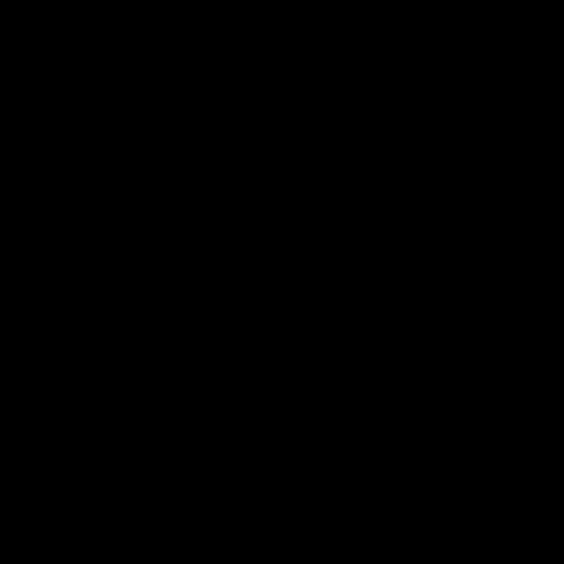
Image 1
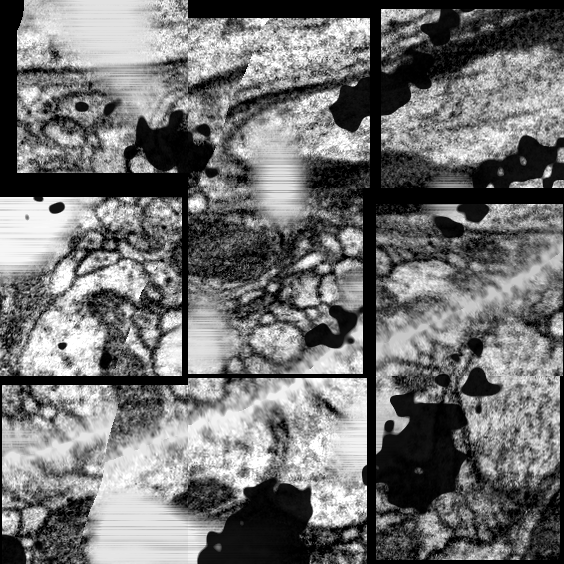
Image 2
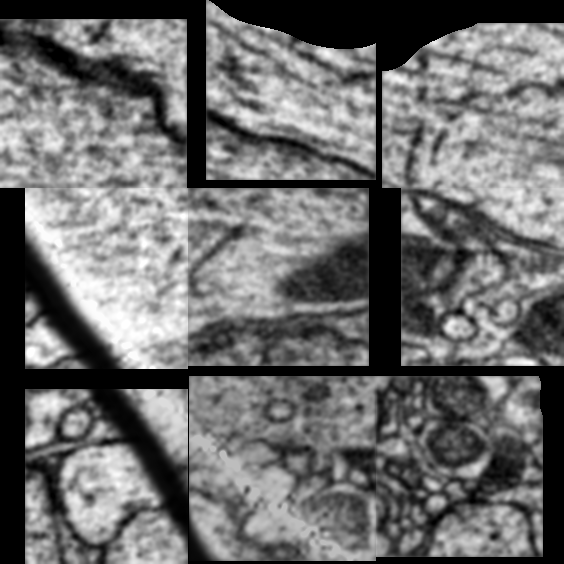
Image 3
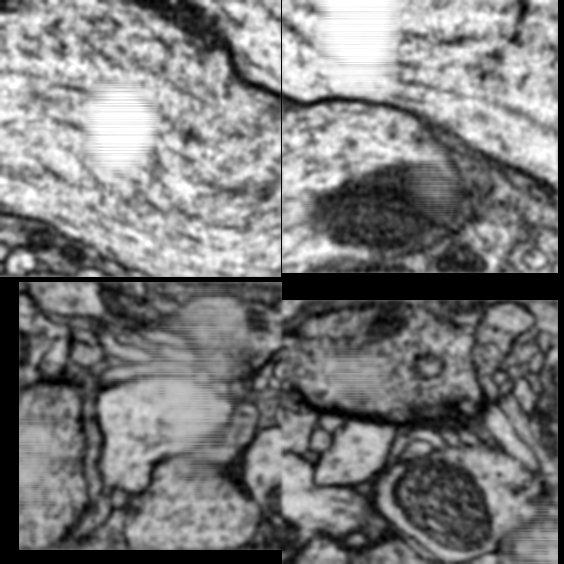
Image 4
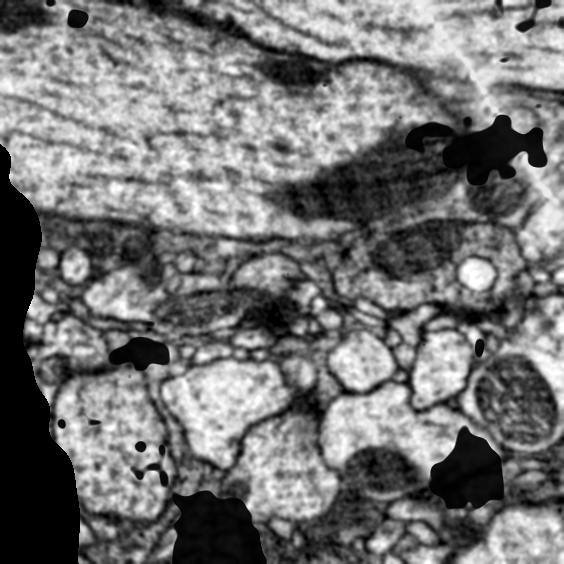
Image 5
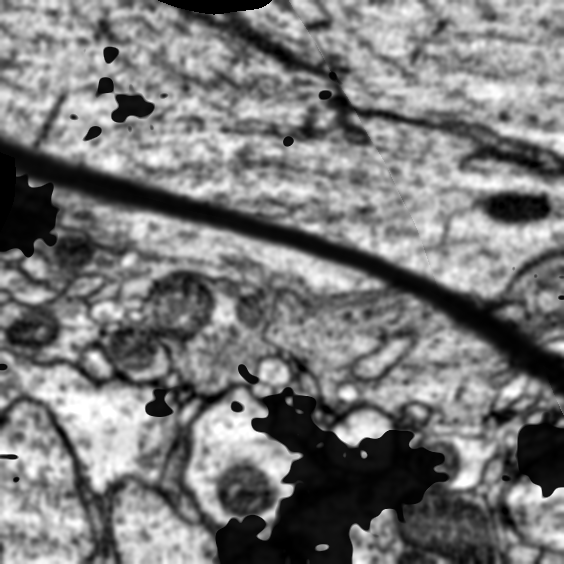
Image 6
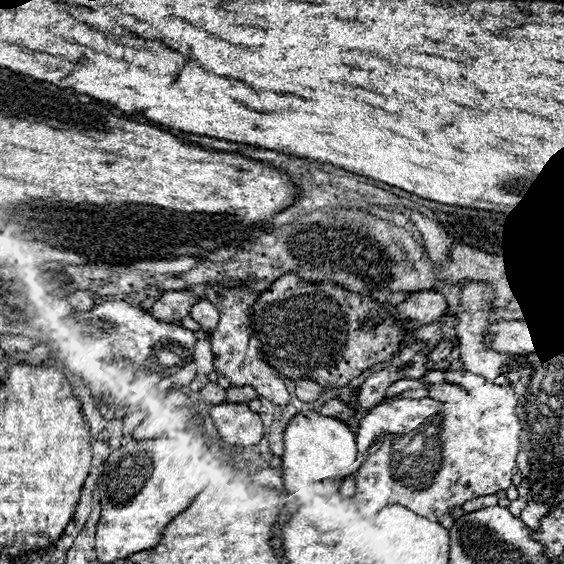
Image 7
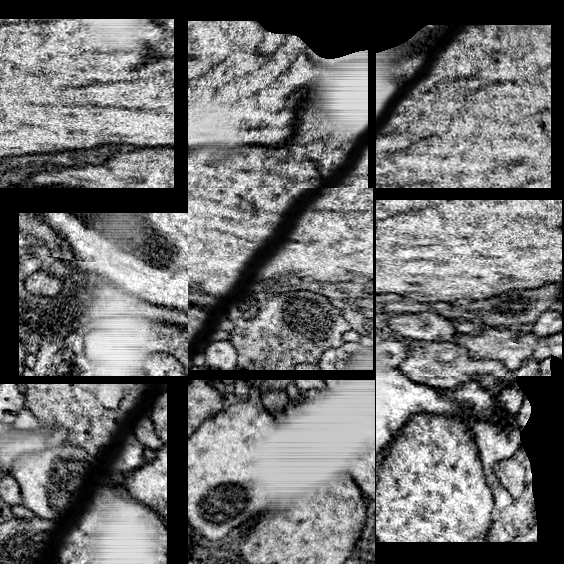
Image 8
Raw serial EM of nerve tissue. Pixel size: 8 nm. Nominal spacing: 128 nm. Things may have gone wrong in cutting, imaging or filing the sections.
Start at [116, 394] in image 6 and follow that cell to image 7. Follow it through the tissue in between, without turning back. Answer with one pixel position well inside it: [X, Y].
[138, 496]

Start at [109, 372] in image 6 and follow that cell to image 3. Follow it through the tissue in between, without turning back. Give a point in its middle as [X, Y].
[76, 423]

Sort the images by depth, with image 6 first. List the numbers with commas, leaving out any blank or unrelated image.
6, 8, 3, 4, 5, 2, 7

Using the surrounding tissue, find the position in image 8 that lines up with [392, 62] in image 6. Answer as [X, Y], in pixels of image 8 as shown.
[232, 84]

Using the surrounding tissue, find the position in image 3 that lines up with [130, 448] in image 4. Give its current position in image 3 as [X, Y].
[115, 501]

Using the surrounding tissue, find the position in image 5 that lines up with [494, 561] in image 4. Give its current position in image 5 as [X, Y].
[563, 444]

